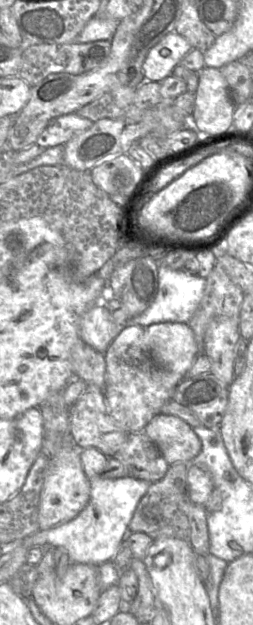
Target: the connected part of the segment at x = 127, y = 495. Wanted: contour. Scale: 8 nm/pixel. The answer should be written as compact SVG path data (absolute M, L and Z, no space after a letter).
M92 447L81 449L80 460L90 483L90 500L86 507L74 519L48 530L38 530L18 542L27 549L43 546L63 547L73 563L100 566L113 559L120 544L127 537L134 511L152 483L132 477L103 478L101 474L108 457Z

